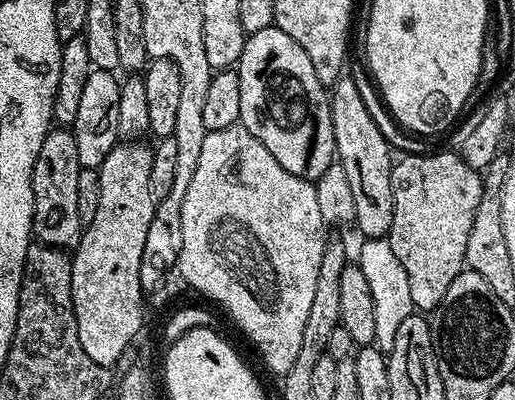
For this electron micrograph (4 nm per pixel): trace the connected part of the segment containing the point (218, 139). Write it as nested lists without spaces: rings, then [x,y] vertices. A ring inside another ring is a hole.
[[[235,125],[208,131],[196,174],[188,185],[188,193],[184,193],[180,222],[184,225],[184,245],[176,270],[184,277],[187,288],[195,287],[200,294],[219,303],[254,342],[267,369],[275,377],[286,375],[300,353],[304,321],[308,321],[308,309],[312,297],[316,297],[316,277],[320,277],[320,261],[328,246],[328,224],[320,217],[314,183],[288,173],[246,127]]]

